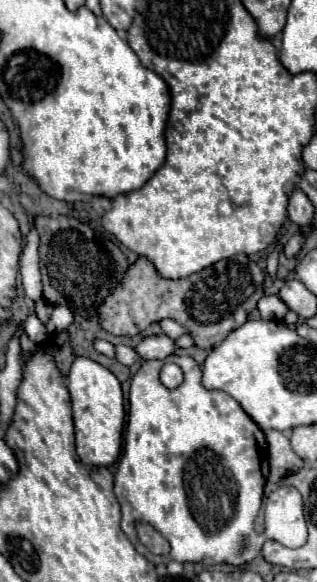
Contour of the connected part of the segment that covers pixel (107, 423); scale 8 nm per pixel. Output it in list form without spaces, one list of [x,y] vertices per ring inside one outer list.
[[[76,357],[68,373],[68,391],[72,397],[76,451],[86,465],[112,465],[120,457],[124,429],[124,397],[120,381],[100,363],[88,357]]]

